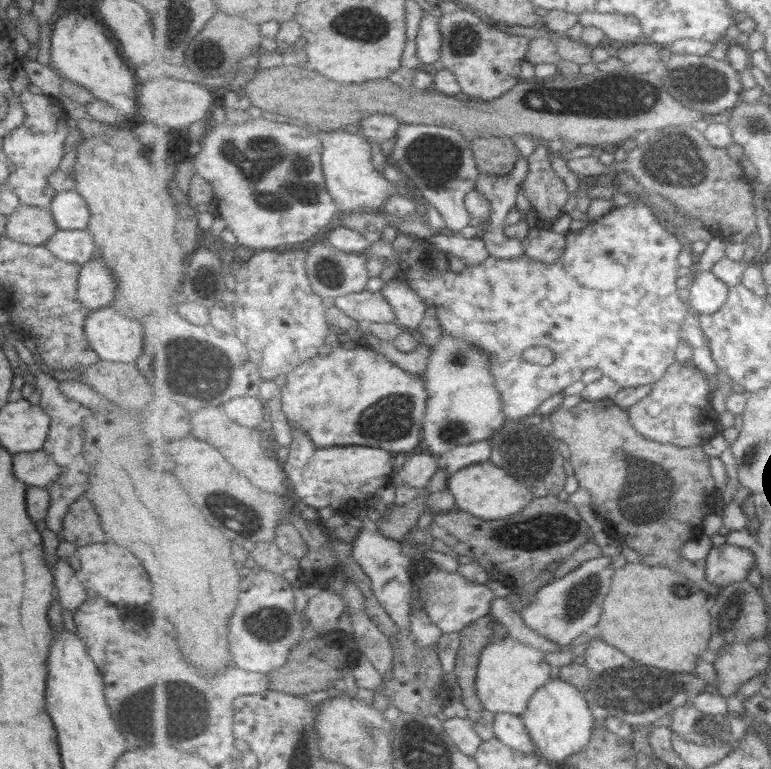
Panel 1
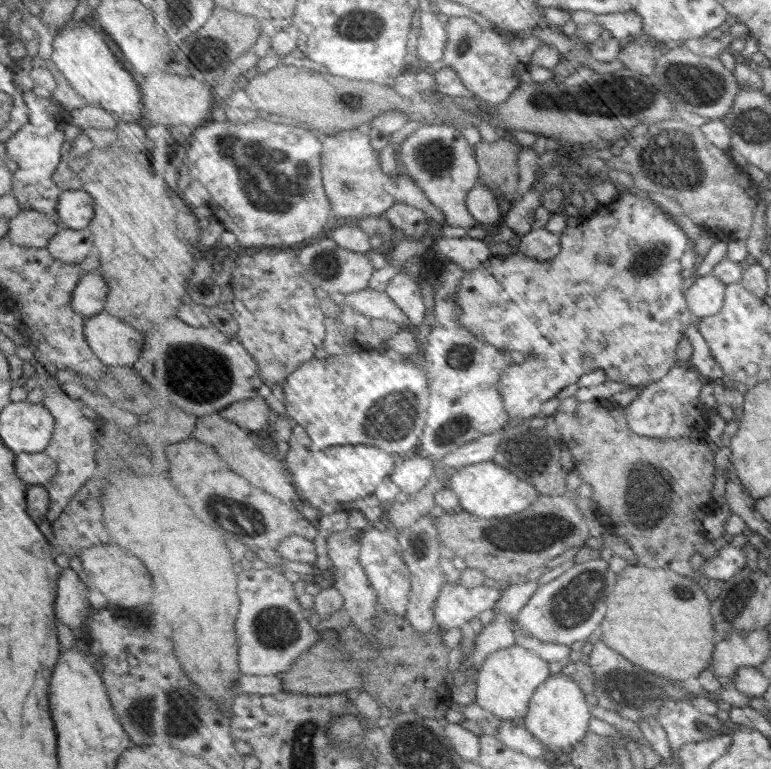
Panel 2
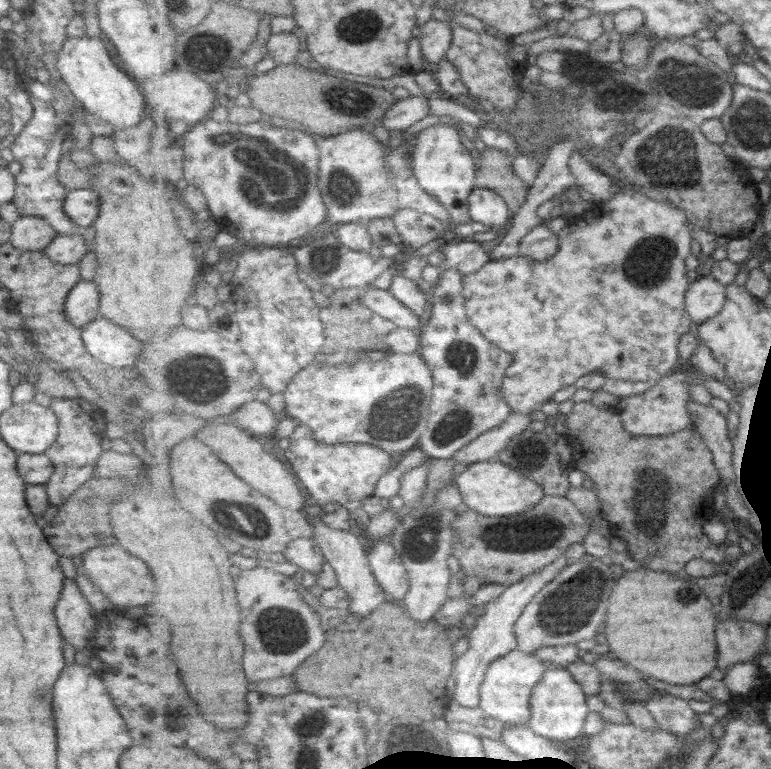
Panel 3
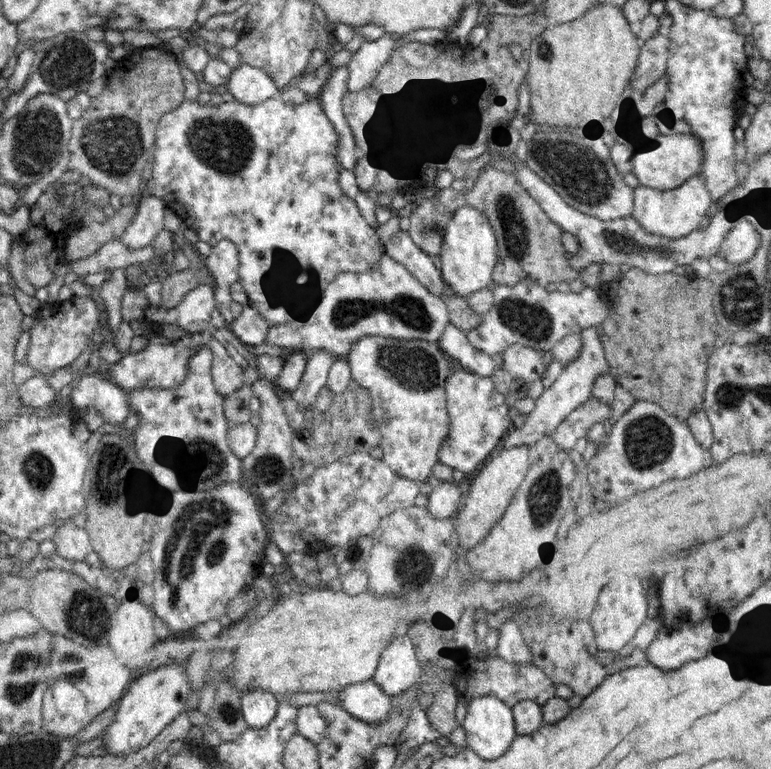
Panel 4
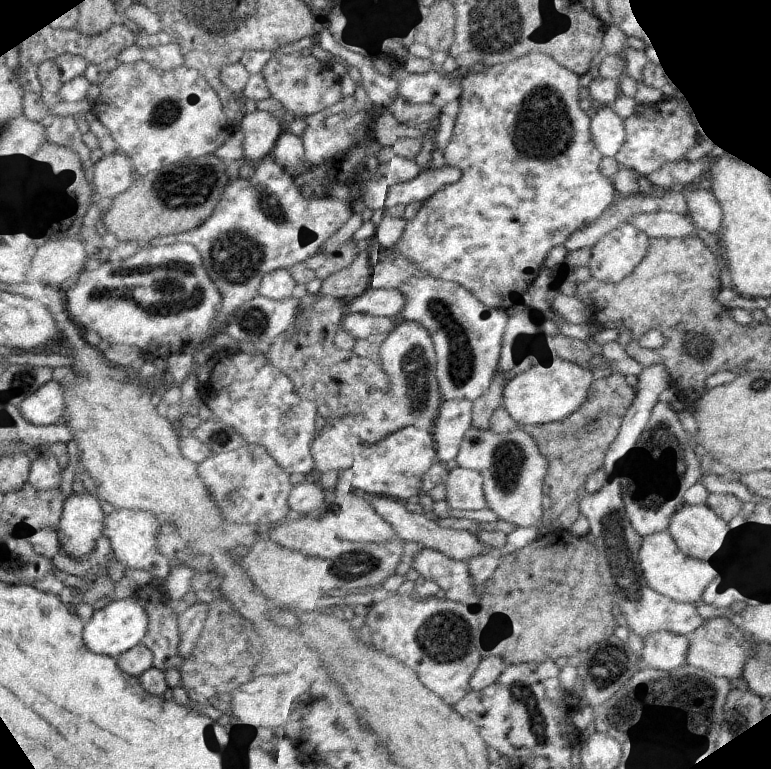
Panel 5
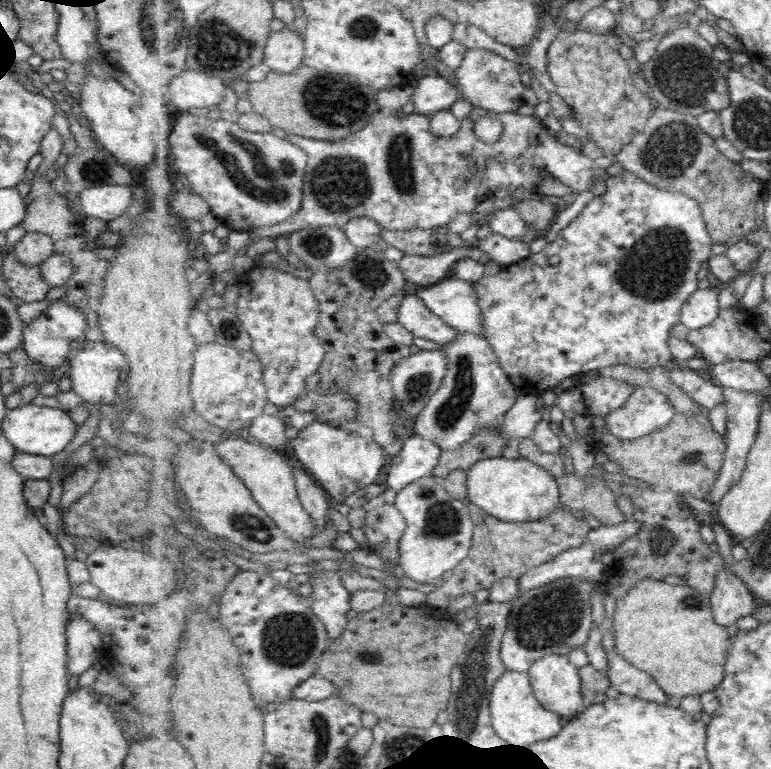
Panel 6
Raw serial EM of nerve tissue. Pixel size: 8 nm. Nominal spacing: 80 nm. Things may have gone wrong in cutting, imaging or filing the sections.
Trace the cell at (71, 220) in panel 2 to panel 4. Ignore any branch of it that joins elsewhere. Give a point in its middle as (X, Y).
(260, 708)

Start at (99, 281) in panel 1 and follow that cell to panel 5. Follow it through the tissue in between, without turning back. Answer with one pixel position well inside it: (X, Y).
(82, 520)

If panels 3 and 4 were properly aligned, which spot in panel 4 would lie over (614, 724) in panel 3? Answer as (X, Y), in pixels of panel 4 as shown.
(681, 102)

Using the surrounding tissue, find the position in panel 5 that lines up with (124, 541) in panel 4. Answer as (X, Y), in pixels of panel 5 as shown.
(134, 220)

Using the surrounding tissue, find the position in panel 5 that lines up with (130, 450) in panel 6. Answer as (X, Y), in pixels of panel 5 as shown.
(207, 592)

